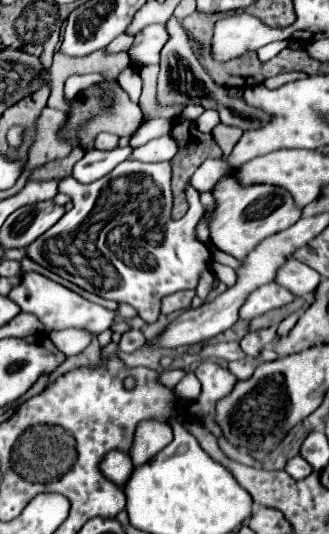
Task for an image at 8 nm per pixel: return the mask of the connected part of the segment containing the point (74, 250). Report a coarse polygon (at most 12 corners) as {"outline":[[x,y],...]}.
{"outline":[[126,160],[58,192],[28,246],[146,322],[212,260],[196,188],[170,218],[170,162]]}

